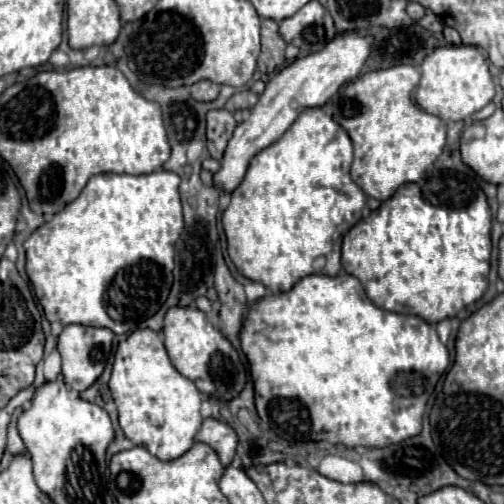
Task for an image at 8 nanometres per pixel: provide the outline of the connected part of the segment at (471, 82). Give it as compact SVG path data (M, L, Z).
M438 47L428 55L422 65L422 79L414 91L414 101L430 115L438 115L442 121L462 121L482 109L494 97L494 83L488 71L488 61L478 47Z

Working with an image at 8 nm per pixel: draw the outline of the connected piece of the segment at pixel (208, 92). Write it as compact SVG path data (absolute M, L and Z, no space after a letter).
M198 81L190 87L190 95L196 101L214 101L220 93L220 85L212 83L212 81Z

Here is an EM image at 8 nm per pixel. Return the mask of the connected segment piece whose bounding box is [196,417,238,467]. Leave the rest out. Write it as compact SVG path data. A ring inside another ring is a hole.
M208 417L208 419L204 419L202 429L196 435L196 441L210 445L218 453L224 467L228 467L232 463L234 453L236 453L238 437L236 437L236 433L234 433L234 429L230 425Z

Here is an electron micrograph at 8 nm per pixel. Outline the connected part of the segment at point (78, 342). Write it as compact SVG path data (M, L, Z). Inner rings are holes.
M66 325L58 337L58 351L62 355L62 375L70 389L88 389L104 369L104 363L112 351L114 333L106 327L86 327L86 325Z

